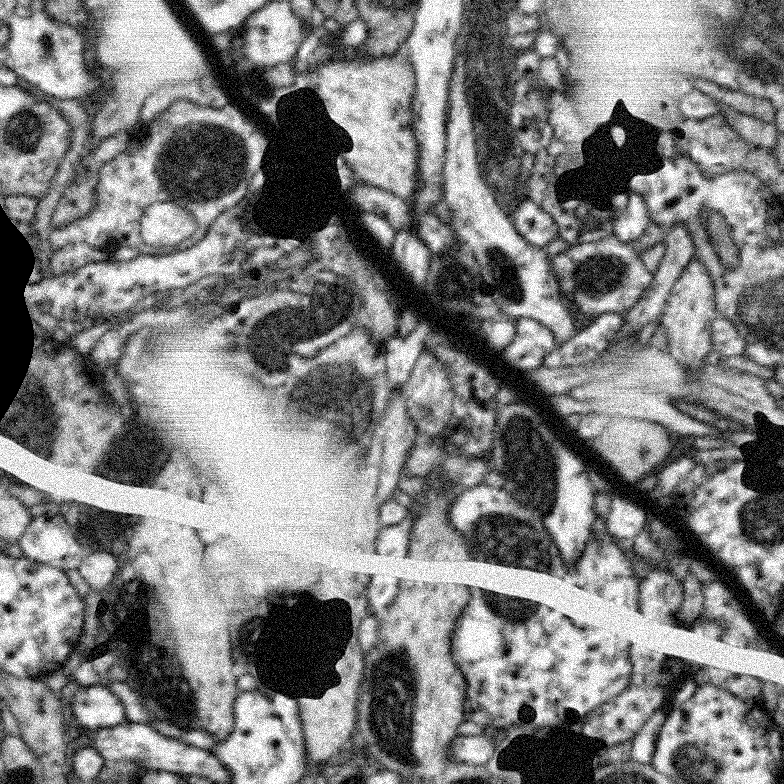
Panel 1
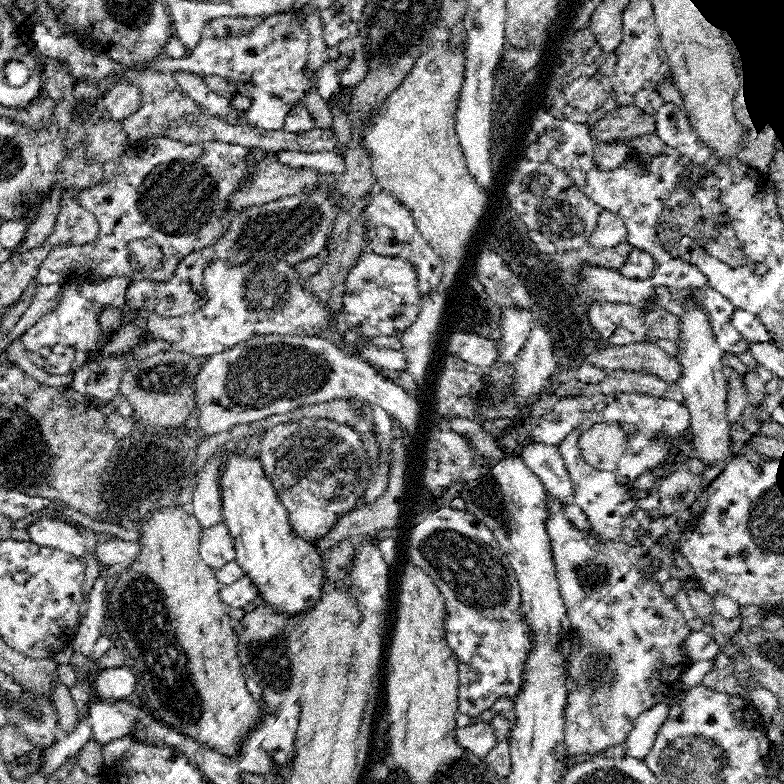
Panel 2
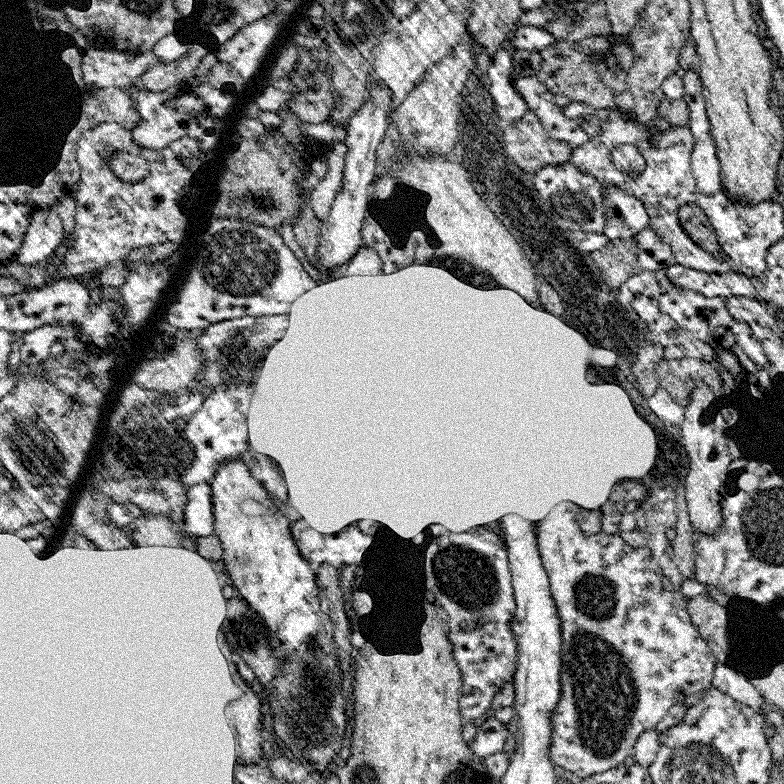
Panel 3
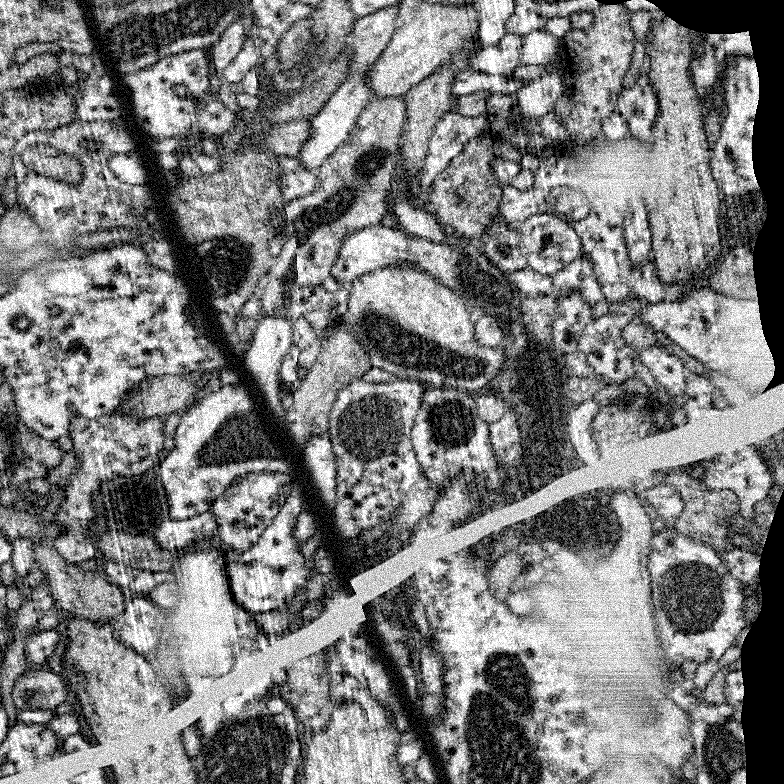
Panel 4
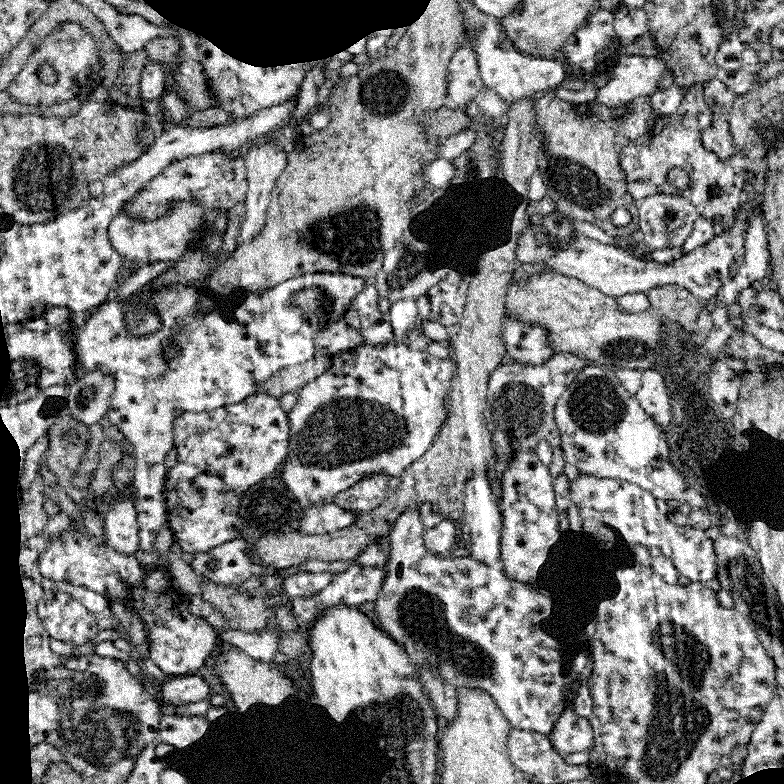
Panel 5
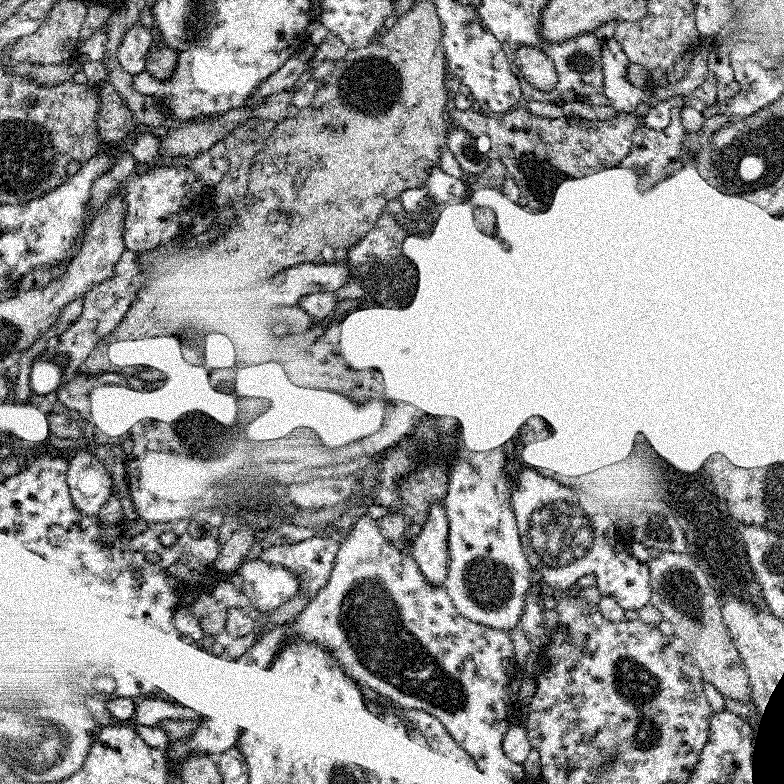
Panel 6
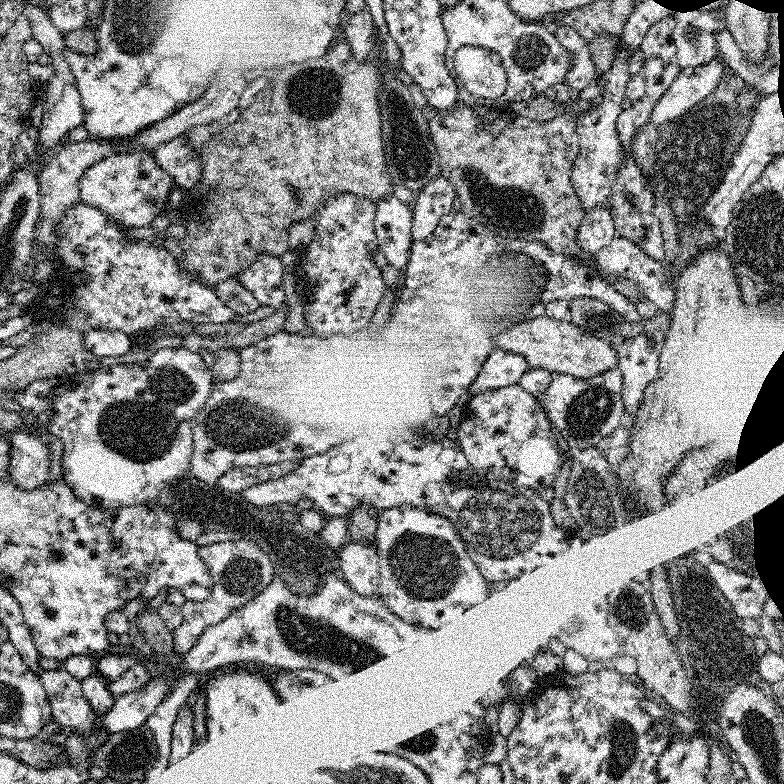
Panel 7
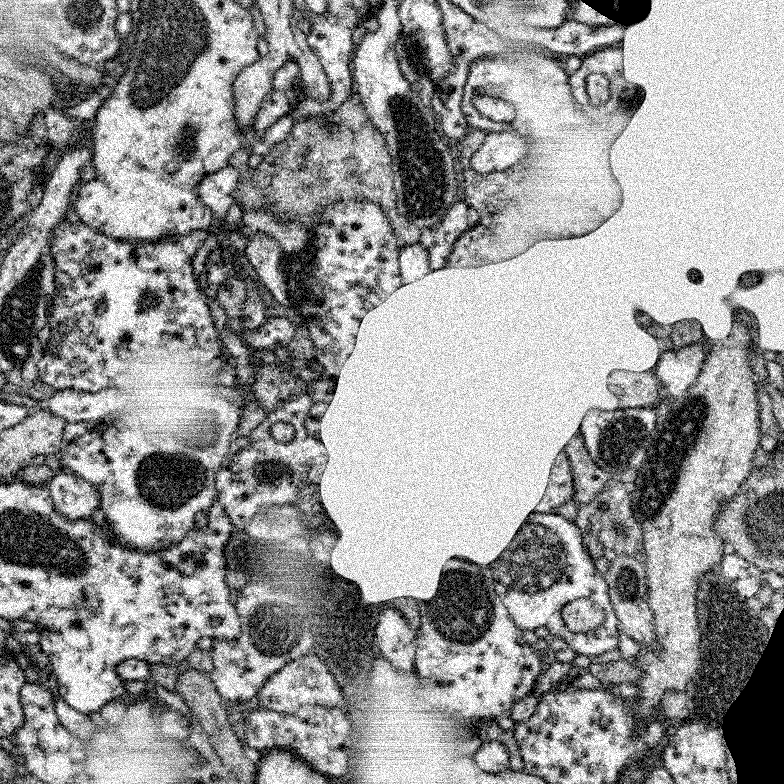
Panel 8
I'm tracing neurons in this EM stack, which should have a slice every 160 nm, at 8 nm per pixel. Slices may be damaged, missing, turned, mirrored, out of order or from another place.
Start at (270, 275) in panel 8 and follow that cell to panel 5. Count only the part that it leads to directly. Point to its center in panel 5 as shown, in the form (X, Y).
(222, 358)

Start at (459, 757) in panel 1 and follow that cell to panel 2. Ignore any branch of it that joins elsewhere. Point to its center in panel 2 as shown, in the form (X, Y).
(478, 739)

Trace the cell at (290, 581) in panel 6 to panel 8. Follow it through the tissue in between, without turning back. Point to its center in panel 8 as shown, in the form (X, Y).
(97, 604)

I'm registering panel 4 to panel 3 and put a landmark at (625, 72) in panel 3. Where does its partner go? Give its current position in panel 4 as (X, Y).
(570, 116)

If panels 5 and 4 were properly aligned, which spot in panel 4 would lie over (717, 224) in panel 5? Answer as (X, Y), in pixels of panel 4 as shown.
(597, 247)

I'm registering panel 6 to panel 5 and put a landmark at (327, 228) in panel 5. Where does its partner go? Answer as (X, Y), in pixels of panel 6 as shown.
(302, 221)

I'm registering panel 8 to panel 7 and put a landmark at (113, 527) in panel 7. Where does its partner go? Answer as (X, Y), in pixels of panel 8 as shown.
(147, 579)

